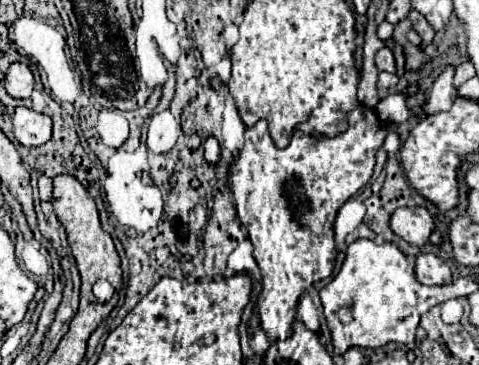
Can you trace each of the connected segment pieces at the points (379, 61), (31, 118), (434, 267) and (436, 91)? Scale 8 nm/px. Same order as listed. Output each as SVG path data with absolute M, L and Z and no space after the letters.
M385 46L383 50L379 50L379 52L377 52L377 56L375 56L375 64L377 64L377 70L379 70L379 72L381 72L381 70L391 72L391 74L395 74L395 72L397 72L393 52L391 52L387 46Z
M21 106L13 114L13 134L21 146L43 146L51 140L51 118Z
M421 252L415 256L415 276L425 286L445 286L453 280L447 262L433 252Z
M447 66L443 74L435 80L427 102L423 106L425 114L437 114L443 110L449 110L453 106L453 100L457 98L457 90L453 88L453 66Z

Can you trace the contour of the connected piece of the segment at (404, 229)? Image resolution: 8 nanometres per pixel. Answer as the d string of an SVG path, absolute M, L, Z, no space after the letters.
M399 208L391 216L391 230L409 244L423 246L435 232L435 220L427 208Z

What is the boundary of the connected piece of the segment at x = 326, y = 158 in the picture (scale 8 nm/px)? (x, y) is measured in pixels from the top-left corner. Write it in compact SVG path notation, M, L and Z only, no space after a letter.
M357 104L349 114L349 128L335 136L311 136L301 132L301 142L291 142L287 148L279 150L269 134L267 122L259 120L253 128L245 130L245 144L229 168L225 186L235 198L237 216L241 226L247 228L247 236L253 244L253 256L259 264L263 276L263 300L259 300L259 318L269 340L285 340L291 336L291 324L295 320L295 306L307 288L331 276L335 268L337 248L335 248L335 218L339 208L363 188L375 166L375 152L381 148L389 126L381 124L373 108Z

